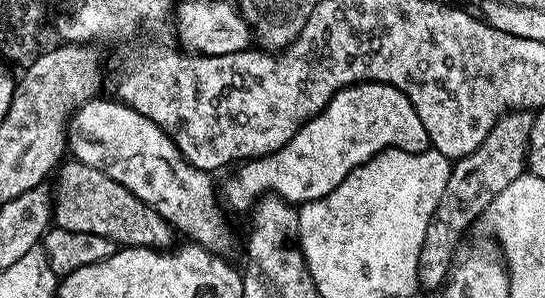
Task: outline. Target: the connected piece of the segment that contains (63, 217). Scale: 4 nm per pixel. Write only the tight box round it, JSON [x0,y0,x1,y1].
[51,160,170,248]

